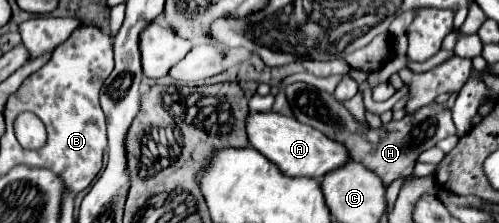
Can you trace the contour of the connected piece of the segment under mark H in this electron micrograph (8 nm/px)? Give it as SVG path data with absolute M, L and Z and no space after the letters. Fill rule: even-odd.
M305 82L285 86L285 94L287 94L287 102L293 110L293 116L299 122L321 130L323 134L327 134L329 138L335 138L337 142L343 142L351 150L351 158L355 162L361 162L363 166L367 166L369 170L379 174L383 178L383 182L387 182L387 184L391 184L395 178L413 176L413 166L415 166L417 156L423 150L433 148L439 140L455 134L451 110L437 102L431 102L431 104L419 108L415 114L407 114L397 124L389 122L389 124L385 124L383 130L373 130L371 126L357 124L355 118L347 112L347 108L339 100L335 100L335 96L321 92Z

